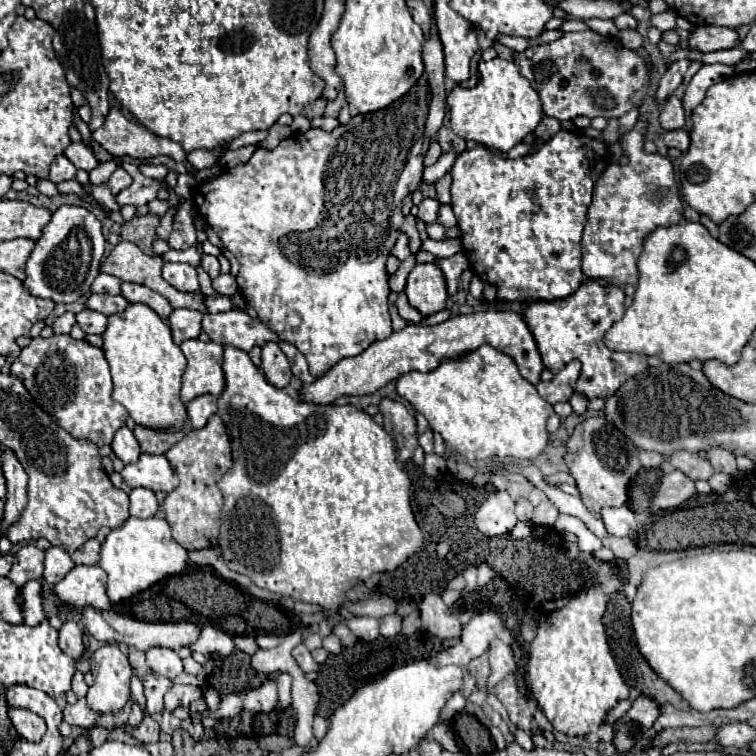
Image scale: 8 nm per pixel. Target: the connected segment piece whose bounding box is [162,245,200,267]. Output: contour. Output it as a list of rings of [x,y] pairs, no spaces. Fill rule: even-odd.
[[[190,247],[186,251],[168,251],[164,257],[164,261],[184,261],[184,263],[190,263],[192,267],[198,267],[200,265],[200,253],[198,253],[198,247]]]

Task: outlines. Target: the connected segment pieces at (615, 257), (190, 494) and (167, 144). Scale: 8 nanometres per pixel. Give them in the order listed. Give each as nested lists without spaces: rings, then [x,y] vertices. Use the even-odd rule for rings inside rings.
[[[636,121],[636,125],[620,135],[620,145],[622,153],[628,157],[628,165],[620,165],[618,169],[612,169],[612,165],[602,173],[602,177],[596,181],[594,187],[594,199],[588,211],[588,223],[584,225],[582,233],[582,271],[588,279],[604,279],[604,281],[614,281],[612,285],[624,287],[628,283],[636,285],[638,283],[638,269],[636,261],[642,253],[644,239],[658,227],[670,227],[678,225],[682,221],[682,201],[678,195],[678,187],[674,181],[674,167],[670,159],[666,159],[660,153],[646,153],[644,151],[644,133],[646,133],[648,123],[646,121]]]
[[[212,415],[206,427],[188,431],[184,439],[178,441],[166,453],[166,457],[180,477],[180,485],[164,499],[164,513],[166,521],[172,527],[172,537],[188,551],[216,547],[220,533],[220,507],[222,507],[222,495],[216,481],[232,465],[230,443],[222,419],[218,415]]]
[[[112,109],[112,111],[108,113],[104,125],[92,133],[92,139],[98,141],[98,143],[100,143],[108,153],[112,153],[114,157],[148,159],[148,157],[156,157],[156,155],[168,155],[168,157],[176,159],[178,163],[182,163],[182,165],[188,169],[190,175],[196,175],[196,173],[198,173],[198,169],[188,163],[186,153],[184,153],[184,149],[182,149],[178,143],[174,143],[174,141],[170,141],[170,139],[162,139],[162,137],[154,135],[152,131],[148,131],[146,127],[142,127],[142,125],[138,125],[138,123],[134,123],[134,121],[128,121],[128,119],[120,113],[120,109]]]

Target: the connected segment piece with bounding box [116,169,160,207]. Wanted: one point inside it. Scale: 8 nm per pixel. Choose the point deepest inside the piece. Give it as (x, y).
(143, 189)

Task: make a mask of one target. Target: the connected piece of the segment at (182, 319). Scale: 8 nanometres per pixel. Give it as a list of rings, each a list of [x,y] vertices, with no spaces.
[[[174,309],[168,317],[168,325],[174,335],[174,343],[180,345],[182,341],[196,339],[200,335],[200,319],[204,315],[200,311],[192,309]]]

